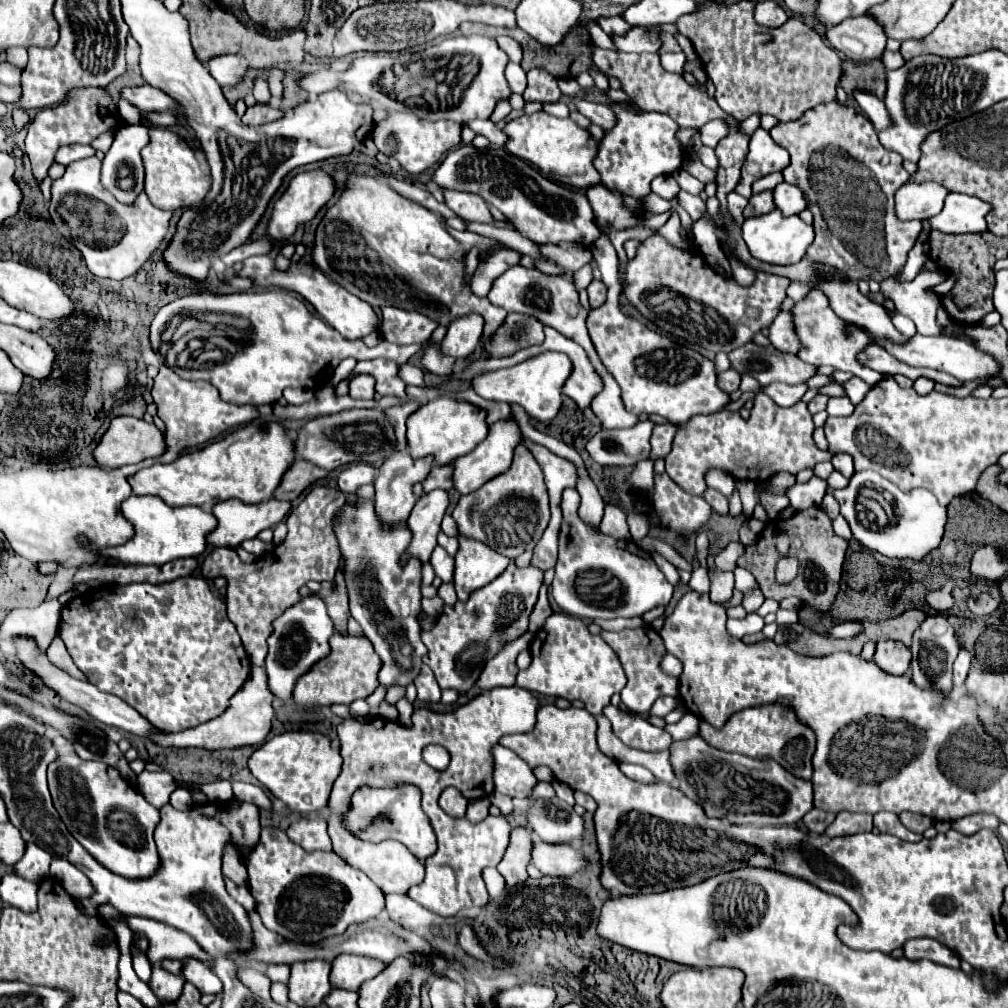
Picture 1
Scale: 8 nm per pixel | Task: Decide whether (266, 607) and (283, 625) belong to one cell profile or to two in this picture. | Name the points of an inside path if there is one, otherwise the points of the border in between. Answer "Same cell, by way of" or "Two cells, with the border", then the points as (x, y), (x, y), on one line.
Two cells, with the border (264, 667), (265, 658), (268, 654), (268, 639), (272, 634), (272, 623), (291, 608), (292, 605), (299, 604), (302, 598)

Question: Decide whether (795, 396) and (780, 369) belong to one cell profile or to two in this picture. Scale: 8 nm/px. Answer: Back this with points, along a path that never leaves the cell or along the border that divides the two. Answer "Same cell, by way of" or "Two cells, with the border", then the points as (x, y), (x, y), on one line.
Two cells, with the border (762, 387), (768, 386), (772, 383), (785, 383), (790, 385), (806, 383)

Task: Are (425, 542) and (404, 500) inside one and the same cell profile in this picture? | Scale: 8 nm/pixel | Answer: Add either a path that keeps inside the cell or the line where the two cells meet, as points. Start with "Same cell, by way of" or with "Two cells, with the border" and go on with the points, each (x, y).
Two cells, with the border (406, 523), (407, 518), (411, 513), (411, 510), (415, 507), (416, 500)

